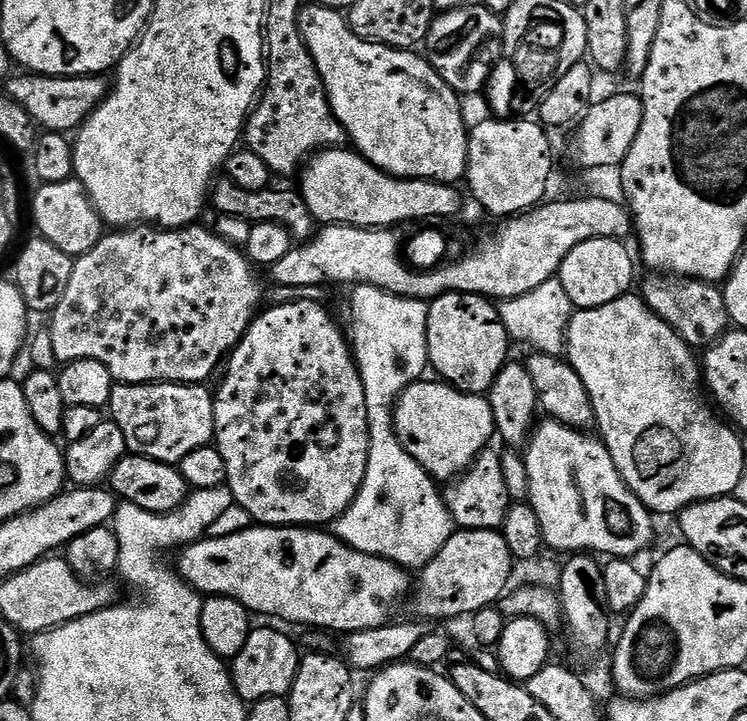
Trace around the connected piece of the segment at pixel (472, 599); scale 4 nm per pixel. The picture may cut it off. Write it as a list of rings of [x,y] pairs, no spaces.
[[[453,531],[446,546],[438,550],[426,567],[419,569],[420,585],[414,588],[415,615],[425,622],[437,622],[452,620],[455,616],[468,618],[473,612],[493,607],[509,591],[512,567],[514,561],[503,531]]]

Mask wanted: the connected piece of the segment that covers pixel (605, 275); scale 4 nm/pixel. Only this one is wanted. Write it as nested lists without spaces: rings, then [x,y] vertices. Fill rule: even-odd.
[[[594,238],[590,242],[582,242],[582,246],[574,246],[574,250],[566,254],[566,262],[562,262],[558,277],[573,309],[606,306],[606,302],[614,302],[629,295],[631,288],[628,287],[632,284],[632,256],[628,253],[628,246],[622,240]]]

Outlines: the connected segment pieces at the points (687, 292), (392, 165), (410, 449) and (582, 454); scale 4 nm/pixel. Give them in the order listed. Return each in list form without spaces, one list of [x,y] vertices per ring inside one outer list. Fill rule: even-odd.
[[[648,274],[644,280],[642,298],[678,338],[687,342],[693,350],[704,350],[716,343],[729,331],[730,321],[724,293],[717,285],[707,284],[704,280],[685,280],[667,274]]]
[[[305,3],[298,14],[298,30],[304,39],[304,45],[308,52],[314,58],[318,74],[324,83],[324,89],[328,95],[328,101],[332,107],[332,113],[338,118],[338,122],[344,128],[347,139],[352,140],[351,147],[359,152],[365,160],[369,160],[375,168],[382,169],[388,175],[402,180],[437,180],[439,184],[459,185],[468,175],[468,133],[469,125],[464,125],[464,112],[460,109],[461,97],[449,86],[439,72],[428,63],[423,55],[415,56],[417,53],[412,50],[402,48],[391,48],[385,44],[375,44],[369,40],[363,40],[358,34],[352,32],[352,27],[348,24],[343,11],[326,8],[319,3]]]
[[[412,384],[396,399],[396,407],[392,413],[392,429],[396,431],[398,442],[418,466],[422,466],[437,482],[451,482],[470,467],[478,458],[478,454],[493,443],[497,435],[496,423],[492,407],[484,396],[471,396],[469,392],[460,392],[450,384]]]
[[[541,419],[533,427],[522,455],[528,479],[527,503],[538,514],[545,545],[563,554],[597,554],[636,558],[652,540],[652,524],[640,520],[640,500],[626,486],[604,441],[587,431]]]

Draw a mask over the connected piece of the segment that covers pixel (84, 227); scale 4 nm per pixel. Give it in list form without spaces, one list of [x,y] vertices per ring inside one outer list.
[[[73,178],[66,182],[40,184],[37,189],[32,196],[32,220],[40,231],[37,233],[43,239],[54,242],[54,246],[58,246],[62,254],[73,258],[84,256],[90,250],[94,250],[101,236],[105,235],[106,225],[96,213],[96,207],[92,204],[82,182]]]

